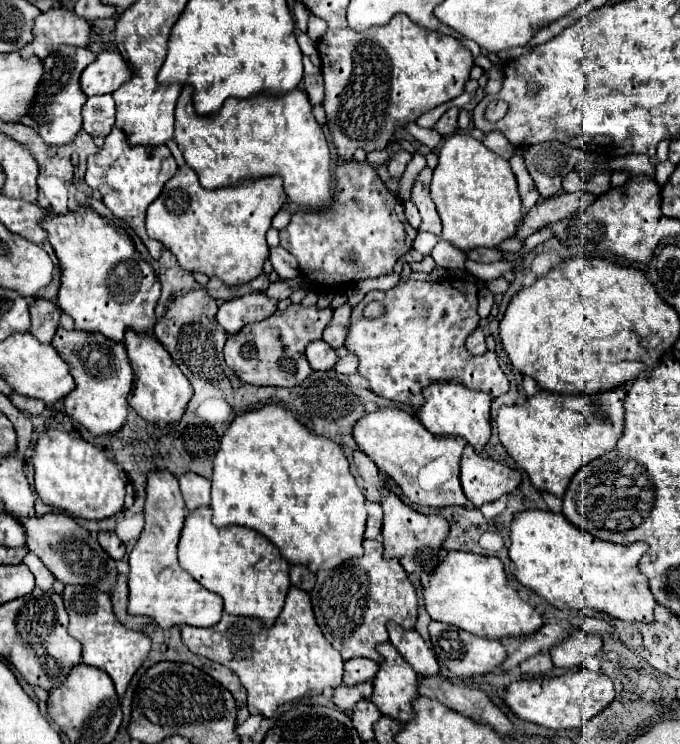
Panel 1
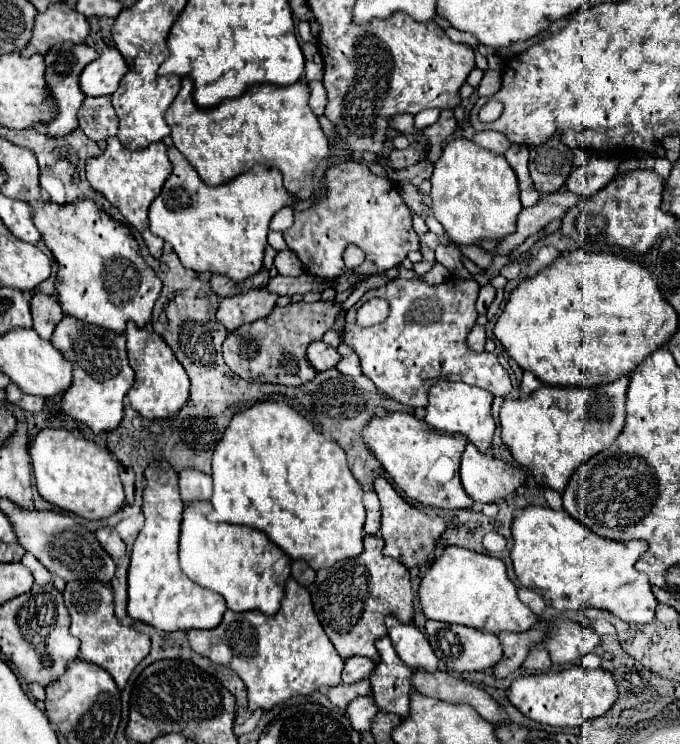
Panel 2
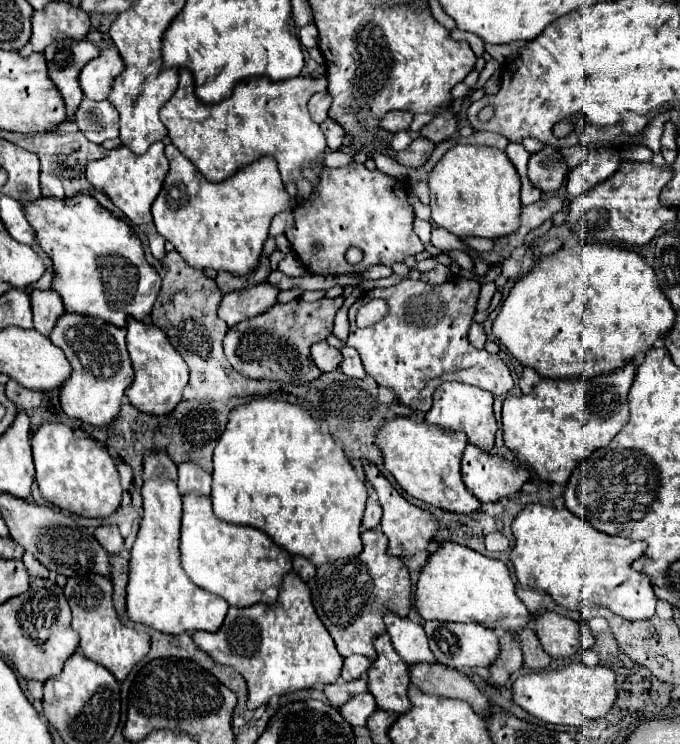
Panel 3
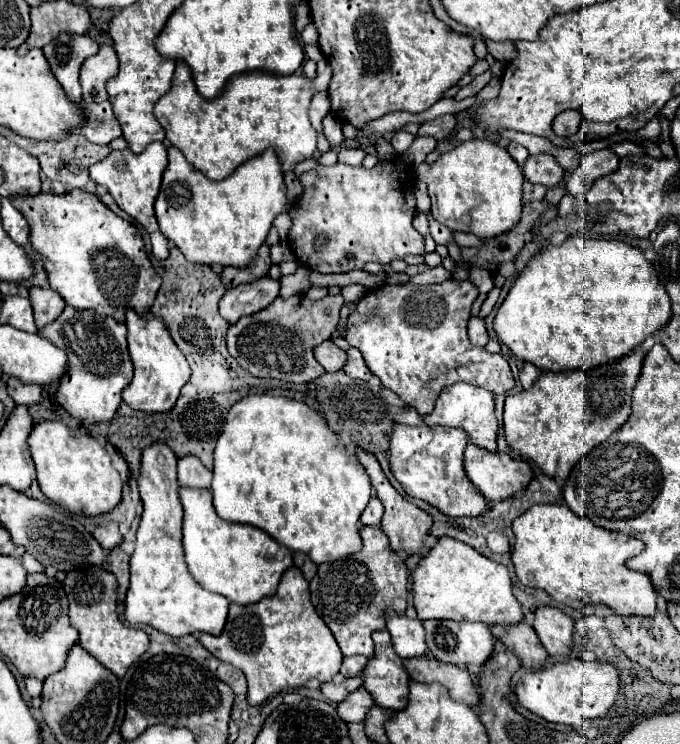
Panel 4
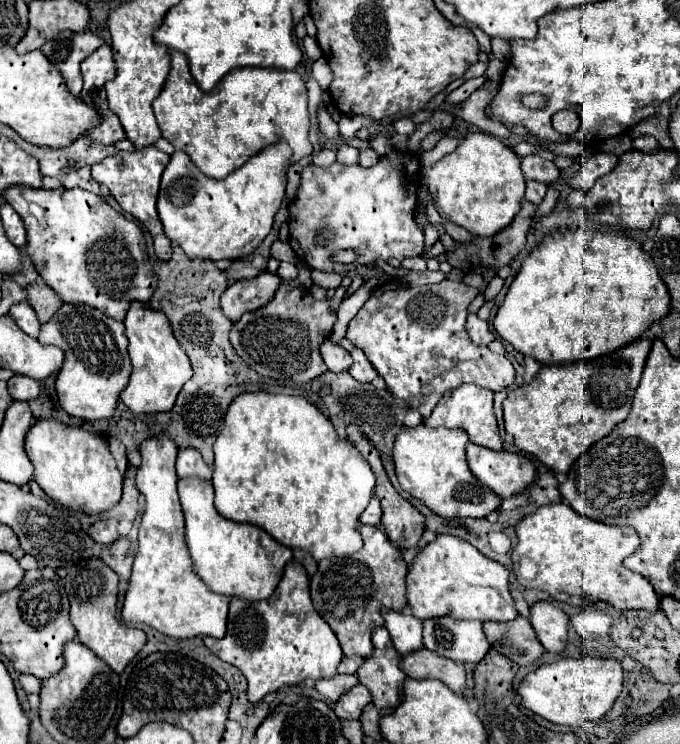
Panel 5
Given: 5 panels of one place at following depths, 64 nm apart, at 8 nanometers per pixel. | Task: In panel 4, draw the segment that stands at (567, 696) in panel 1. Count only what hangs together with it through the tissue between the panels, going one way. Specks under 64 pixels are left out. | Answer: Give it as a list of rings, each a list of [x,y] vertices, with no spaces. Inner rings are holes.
[[[570,658],[566,662],[552,664],[550,668],[540,668],[536,672],[524,674],[516,686],[516,698],[520,706],[532,714],[568,726],[580,726],[584,720],[600,718],[616,702],[620,690],[620,670],[610,662],[584,662],[582,658]]]

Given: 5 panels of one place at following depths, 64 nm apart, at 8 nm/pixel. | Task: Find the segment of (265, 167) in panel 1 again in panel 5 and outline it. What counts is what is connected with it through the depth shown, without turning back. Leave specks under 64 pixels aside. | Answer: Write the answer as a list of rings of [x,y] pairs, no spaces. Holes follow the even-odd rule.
[[[168,50],[170,54],[170,74],[160,92],[152,102],[162,138],[166,138],[176,150],[184,150],[192,162],[210,178],[226,178],[230,172],[240,168],[248,158],[258,154],[262,148],[286,140],[292,148],[292,164],[304,156],[312,154],[312,144],[308,140],[310,116],[308,116],[308,92],[306,82],[296,70],[278,70],[278,68],[242,68],[232,70],[224,80],[210,92],[202,92],[194,82],[188,60],[178,50]]]

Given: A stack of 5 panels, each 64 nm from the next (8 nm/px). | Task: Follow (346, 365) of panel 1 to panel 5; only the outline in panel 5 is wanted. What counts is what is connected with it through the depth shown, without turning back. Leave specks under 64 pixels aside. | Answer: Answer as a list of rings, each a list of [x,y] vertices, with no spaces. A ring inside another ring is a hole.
[[[354,348],[352,350],[352,358],[354,358],[354,364],[352,364],[352,368],[348,370],[358,382],[372,382],[376,376],[378,376],[378,372],[376,372],[376,368],[370,364],[370,360],[366,358],[366,354],[360,350],[360,348]]]

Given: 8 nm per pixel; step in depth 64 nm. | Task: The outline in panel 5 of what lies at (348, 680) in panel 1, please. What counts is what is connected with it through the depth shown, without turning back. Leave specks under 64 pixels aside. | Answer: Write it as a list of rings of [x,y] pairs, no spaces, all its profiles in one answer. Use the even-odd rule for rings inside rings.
[[[344,656],[338,664],[338,674],[356,674],[356,670],[362,666],[364,658],[360,656]]]

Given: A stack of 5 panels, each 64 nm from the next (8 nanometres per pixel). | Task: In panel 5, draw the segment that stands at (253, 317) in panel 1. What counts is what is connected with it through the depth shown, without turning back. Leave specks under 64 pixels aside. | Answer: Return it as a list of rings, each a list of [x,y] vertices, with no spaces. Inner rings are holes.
[[[260,272],[260,276],[254,276],[252,280],[232,282],[220,300],[224,314],[232,322],[240,320],[244,312],[252,312],[268,304],[278,284],[280,284],[280,276],[272,272]]]

